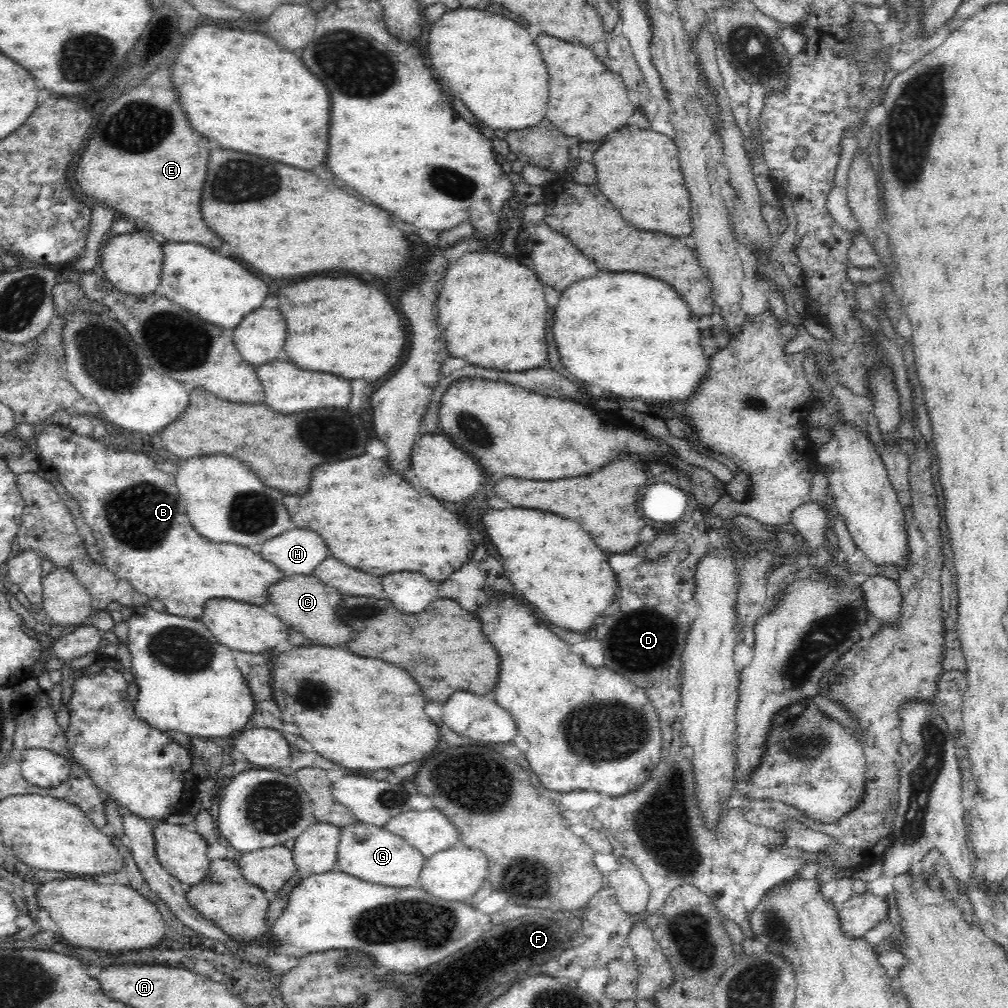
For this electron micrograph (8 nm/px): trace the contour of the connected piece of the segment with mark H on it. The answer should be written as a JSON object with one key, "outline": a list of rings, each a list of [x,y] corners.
{"outline":[[[296,526],[266,540],[256,550],[286,577],[313,574],[314,568],[328,556],[326,544],[316,532]]]}

